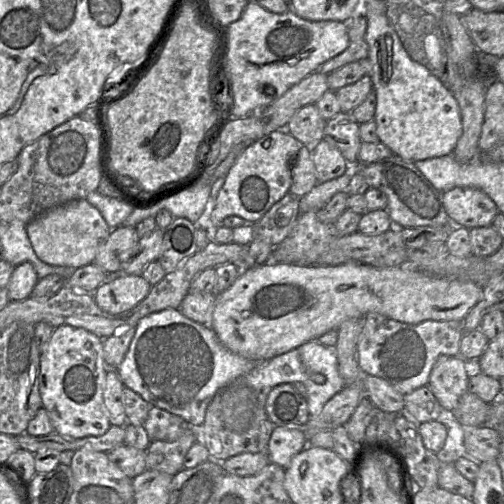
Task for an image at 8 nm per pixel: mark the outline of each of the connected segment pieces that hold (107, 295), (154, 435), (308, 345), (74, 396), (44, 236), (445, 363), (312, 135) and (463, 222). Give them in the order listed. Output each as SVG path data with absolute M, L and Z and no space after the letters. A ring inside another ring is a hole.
M109 275L93 292L93 298L103 311L120 314L140 303L149 294L151 287L141 275Z
M152 407L143 424L150 441L173 442L192 428L183 418Z
M317 340L308 341L286 353L259 362L249 373L219 388L206 409L203 424L196 429L197 441L207 448L210 459L221 463L242 453L267 453L270 436L276 427L265 409L268 394L279 384L294 382L305 385L310 417L317 416L326 402L346 385L338 370L335 348L329 348ZM313 374L322 374L324 383L317 384L312 380Z
M70 325L54 329L40 354L39 392L54 432L63 437L81 439L102 436L110 428L109 412L104 404L103 390L108 365L104 359L103 339Z
M81 198L48 209L26 224L26 231L37 256L45 263L76 269L94 262L99 247L112 228L100 211Z
M440 355L427 385L444 411L453 412L462 395L468 391L468 379L466 359L459 355Z
M316 104L300 108L291 117L286 128L311 151L323 139L326 120L320 115Z
M470 187L444 192L442 204L450 222L467 229L490 226L499 213L496 204L486 193Z

